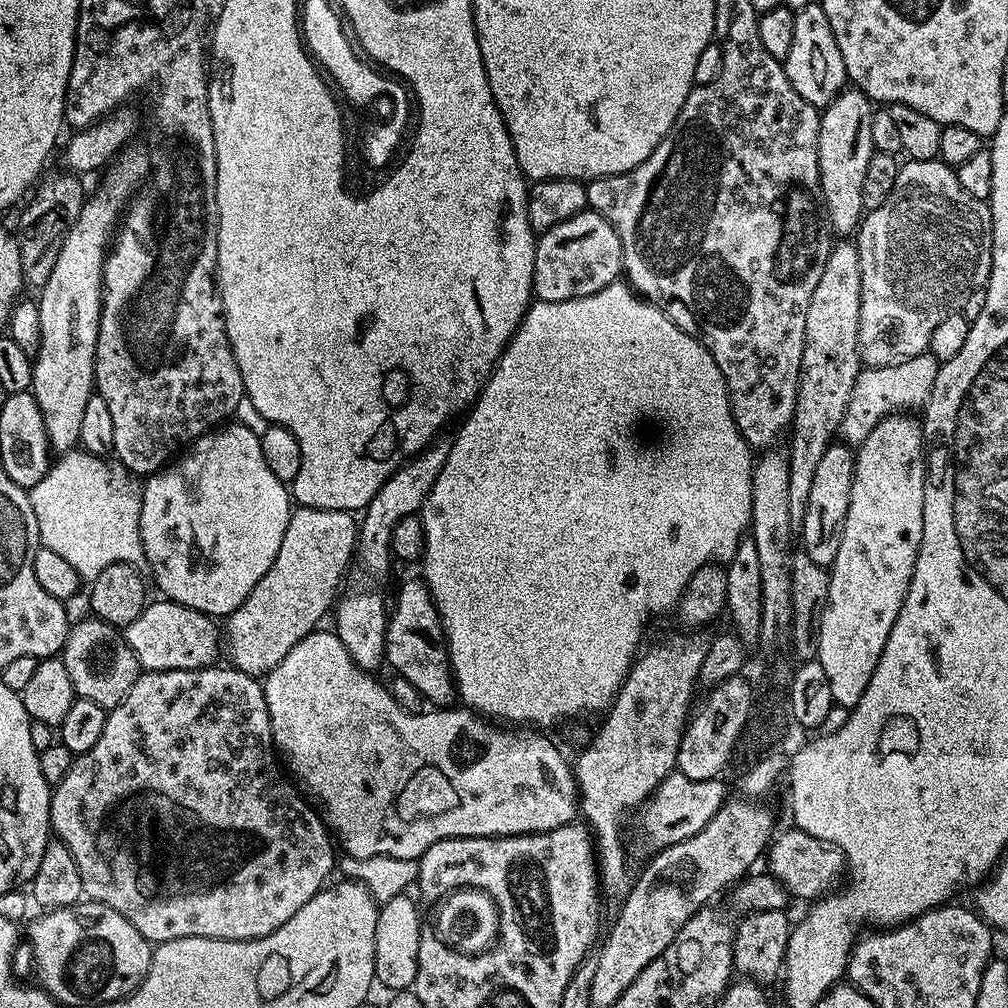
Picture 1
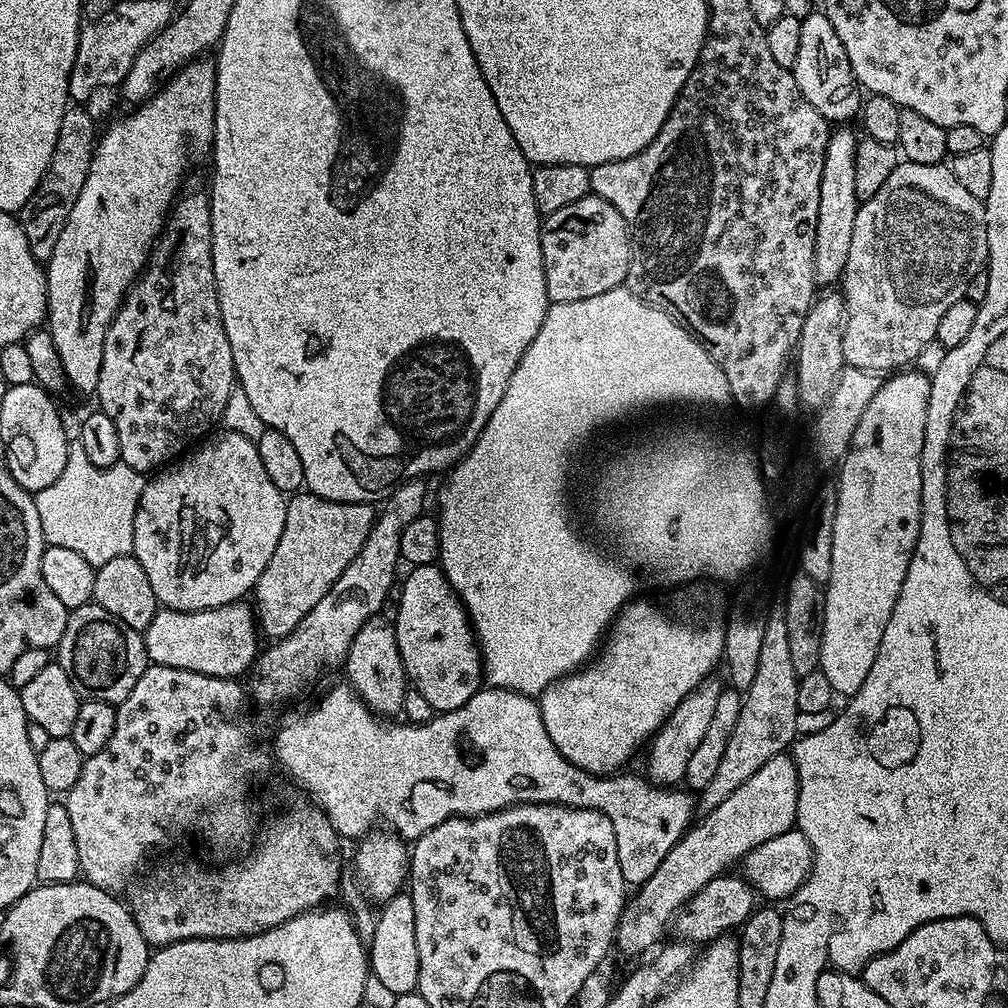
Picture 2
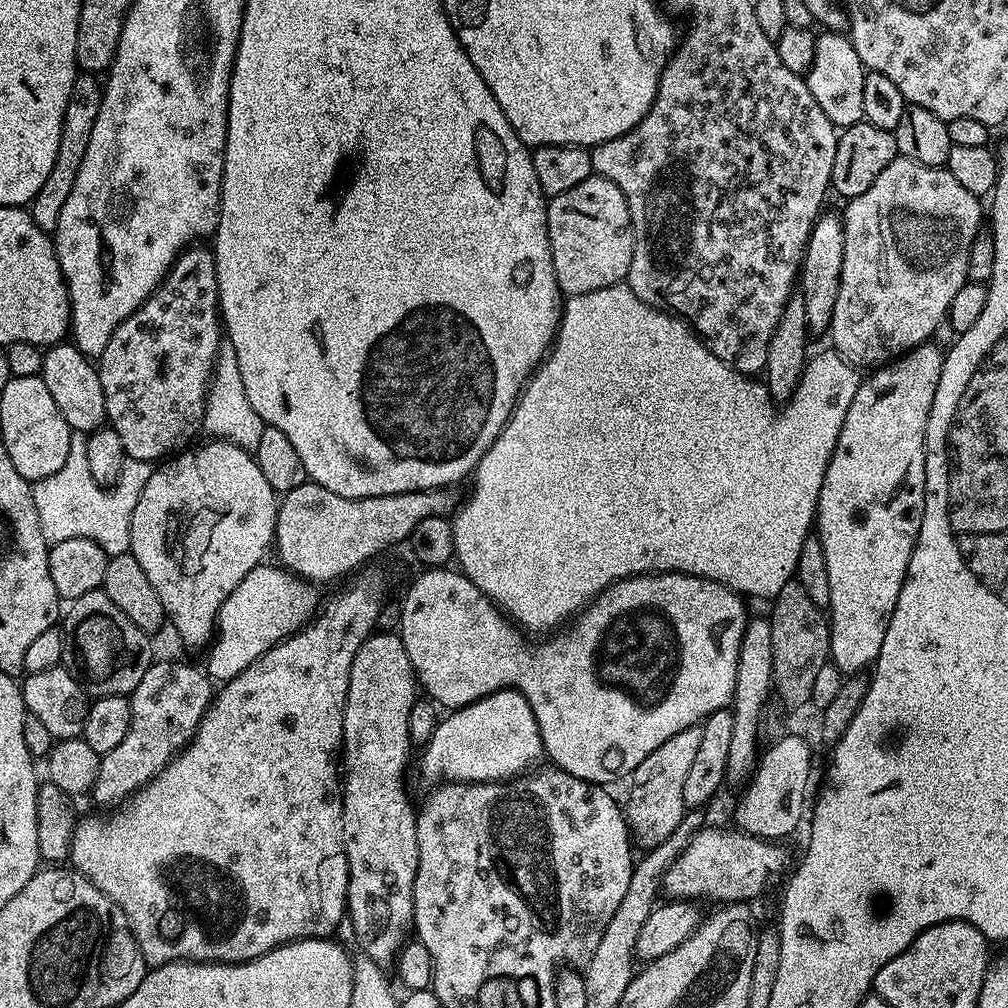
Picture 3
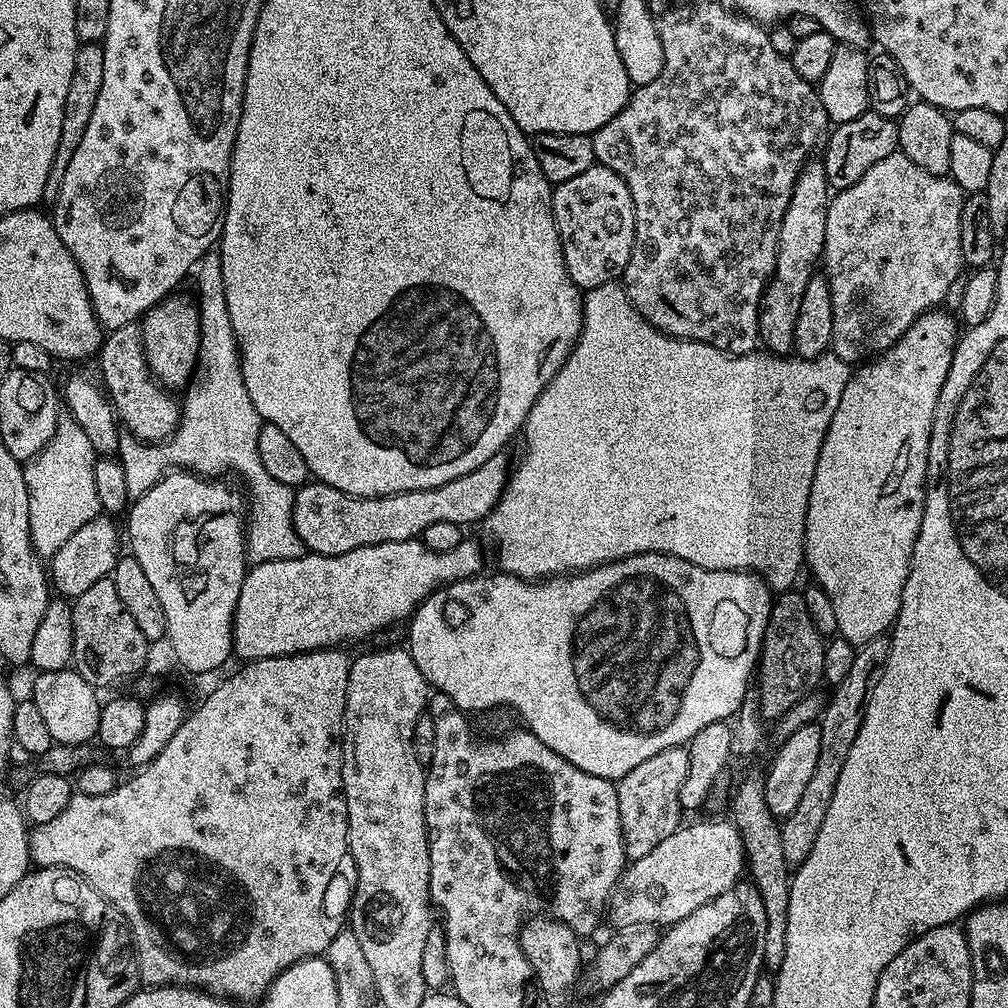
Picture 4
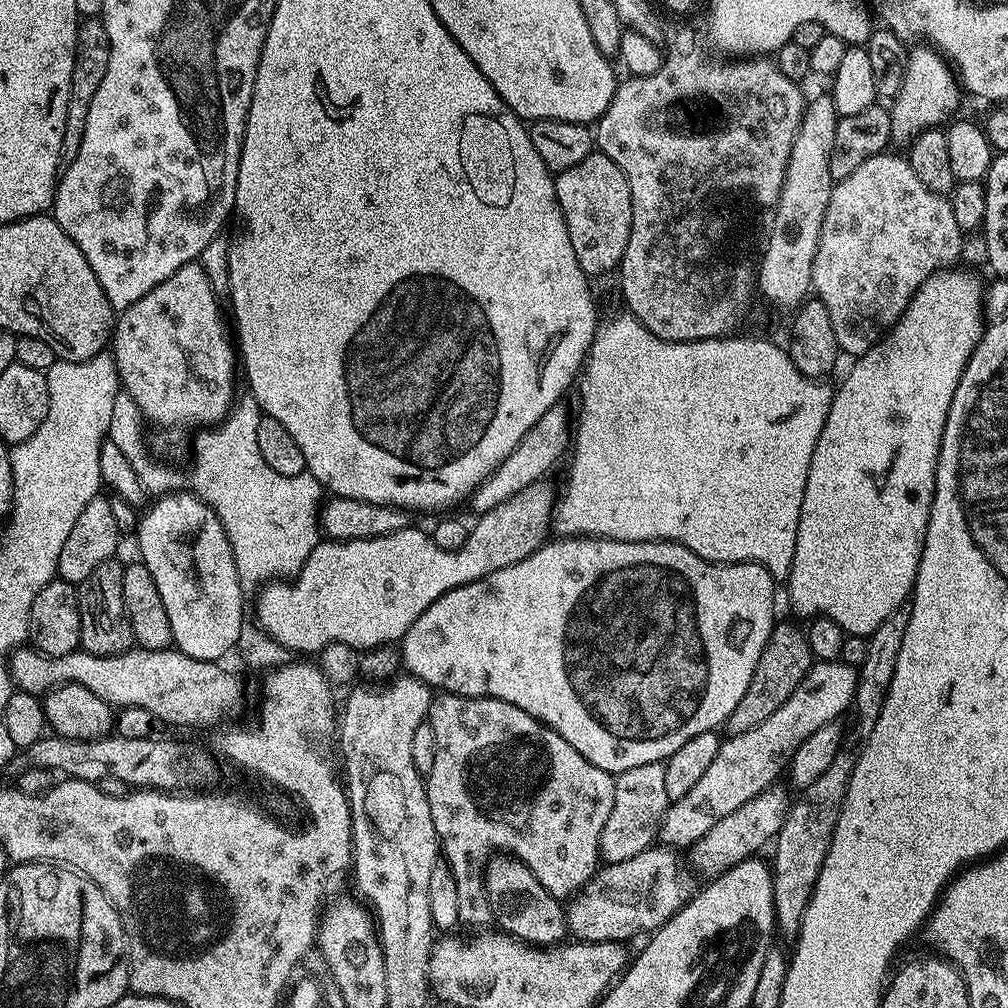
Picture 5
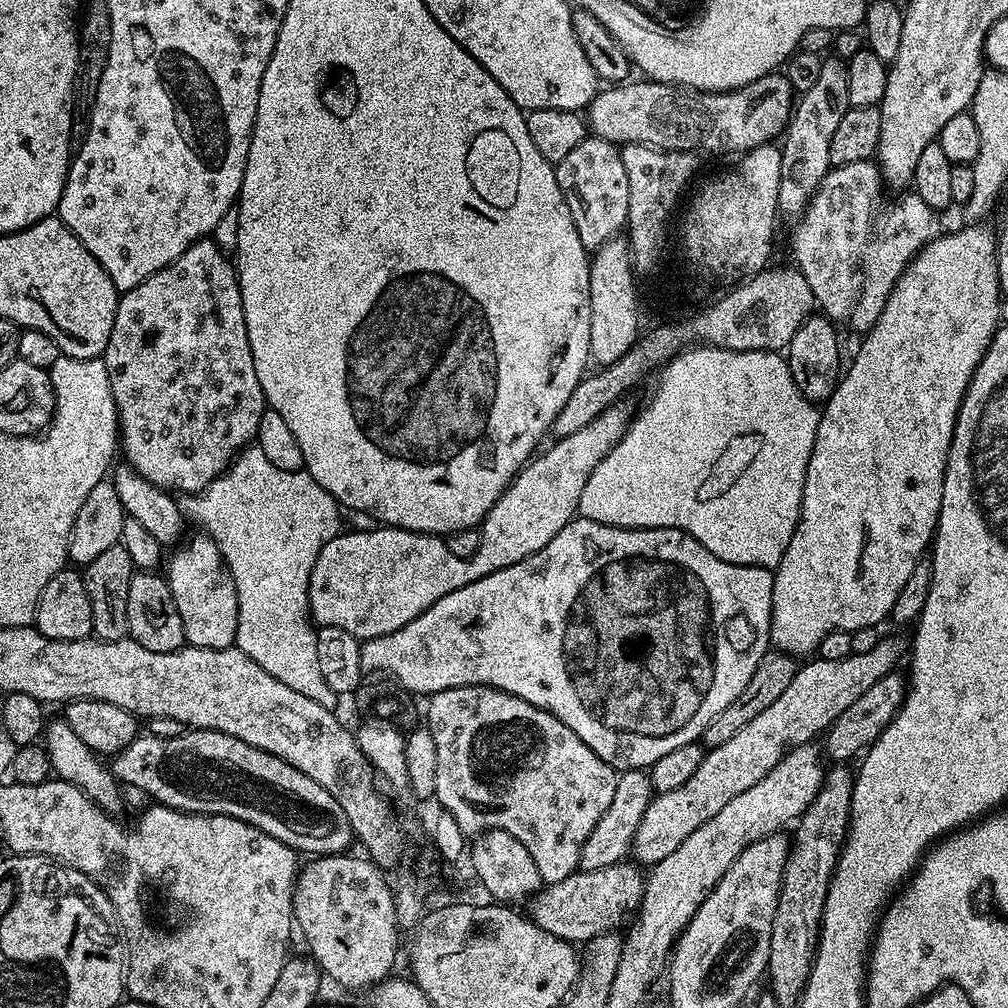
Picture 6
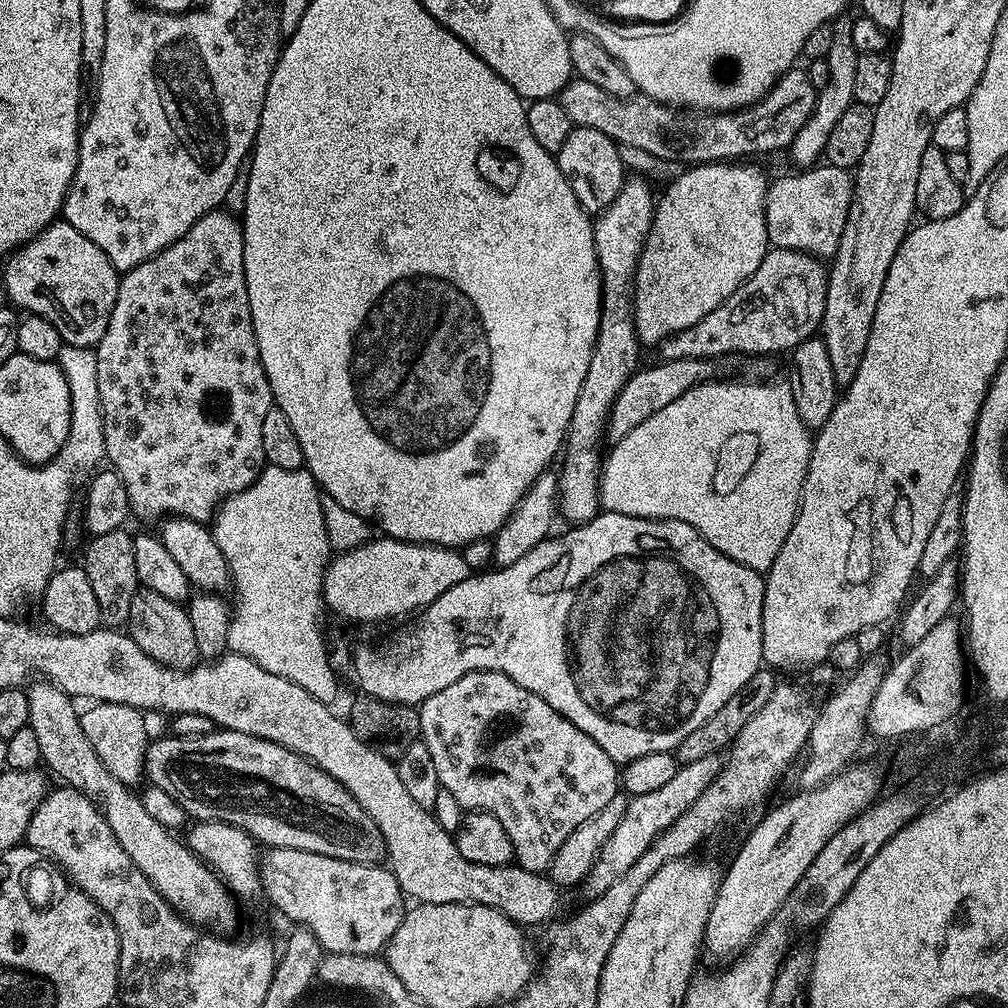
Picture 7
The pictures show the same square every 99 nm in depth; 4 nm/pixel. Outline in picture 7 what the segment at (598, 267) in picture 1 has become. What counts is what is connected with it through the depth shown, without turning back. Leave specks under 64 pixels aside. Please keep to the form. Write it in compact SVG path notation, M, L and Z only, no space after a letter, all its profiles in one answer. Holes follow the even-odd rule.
M573 127L562 150L554 153L557 166L570 182L570 190L574 190L578 202L589 214L598 214L606 206L610 206L610 202L614 202L618 190L623 186L626 173L620 152L622 153L621 145L602 134L602 130Z

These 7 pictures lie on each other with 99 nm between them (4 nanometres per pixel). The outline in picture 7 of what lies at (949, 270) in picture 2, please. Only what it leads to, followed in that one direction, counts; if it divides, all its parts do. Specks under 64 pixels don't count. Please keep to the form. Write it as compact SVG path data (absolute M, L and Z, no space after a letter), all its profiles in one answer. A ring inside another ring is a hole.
M825 163L824 168L813 166L807 170L797 171L797 176L784 176L781 180L773 179L768 186L768 198L764 213L768 223L768 243L772 248L790 248L799 252L811 252L813 256L831 258L835 256L842 230L846 226L848 211L852 205L854 176L847 168L836 168Z

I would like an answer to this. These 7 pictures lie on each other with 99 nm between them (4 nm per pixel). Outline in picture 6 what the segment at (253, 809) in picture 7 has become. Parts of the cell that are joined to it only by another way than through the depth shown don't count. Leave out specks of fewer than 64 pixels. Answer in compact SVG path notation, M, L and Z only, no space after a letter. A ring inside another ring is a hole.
M188 730L180 737L156 737L151 734L140 734L137 735L135 740L130 742L130 746L126 746L111 757L110 767L113 776L120 781L121 785L128 787L129 784L130 787L137 788L138 791L145 792L148 796L153 796L156 799L153 801L157 805L165 808L176 808L179 812L198 812L202 816L229 816L230 818L245 820L252 828L262 830L270 838L278 838L278 842L295 848L297 853L300 854L304 854L304 852L312 852L308 854L344 854L351 849L348 847L354 844L352 827L348 824L348 819L342 810L342 806L338 806L338 802L334 802L334 794L330 794L330 790L318 786L318 782L314 782L314 778L306 778L306 774L302 774L302 770L290 766L282 758L278 758L269 752L264 752L261 748L250 746L230 734L206 732L203 730Z

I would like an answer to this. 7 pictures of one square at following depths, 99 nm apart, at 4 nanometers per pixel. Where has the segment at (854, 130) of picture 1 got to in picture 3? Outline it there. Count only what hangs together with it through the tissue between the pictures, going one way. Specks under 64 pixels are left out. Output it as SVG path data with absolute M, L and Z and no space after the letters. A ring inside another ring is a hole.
M829 210L816 217L808 245L804 247L804 259L800 262L798 296L804 301L809 333L827 333L834 318L834 302L838 302L838 286L842 278L842 246L844 245L844 221Z

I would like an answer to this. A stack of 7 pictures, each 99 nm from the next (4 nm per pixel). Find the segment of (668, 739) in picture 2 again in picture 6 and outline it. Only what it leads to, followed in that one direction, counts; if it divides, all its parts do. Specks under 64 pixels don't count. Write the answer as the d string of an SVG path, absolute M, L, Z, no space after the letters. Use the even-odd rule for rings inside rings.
M624 770L617 775L614 799L610 806L606 806L606 814L598 818L598 826L594 826L590 838L586 838L580 851L579 871L602 870L611 864L621 863L629 855L638 822L642 822L642 814L646 814L646 806L650 806L653 795L647 771Z

